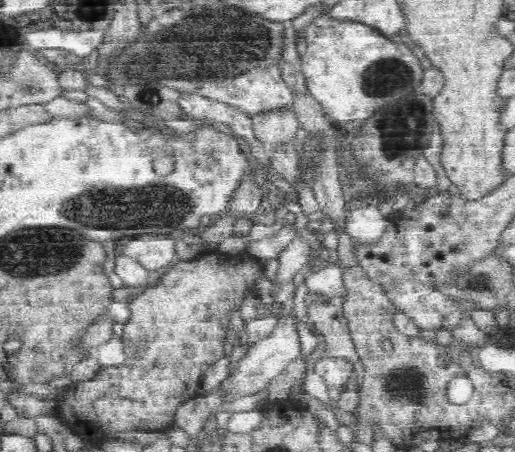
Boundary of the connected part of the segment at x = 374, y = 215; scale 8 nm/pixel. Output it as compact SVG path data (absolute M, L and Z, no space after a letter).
M366 203L349 211L344 223L346 233L362 245L374 245L384 235L390 221L380 213L378 204Z

